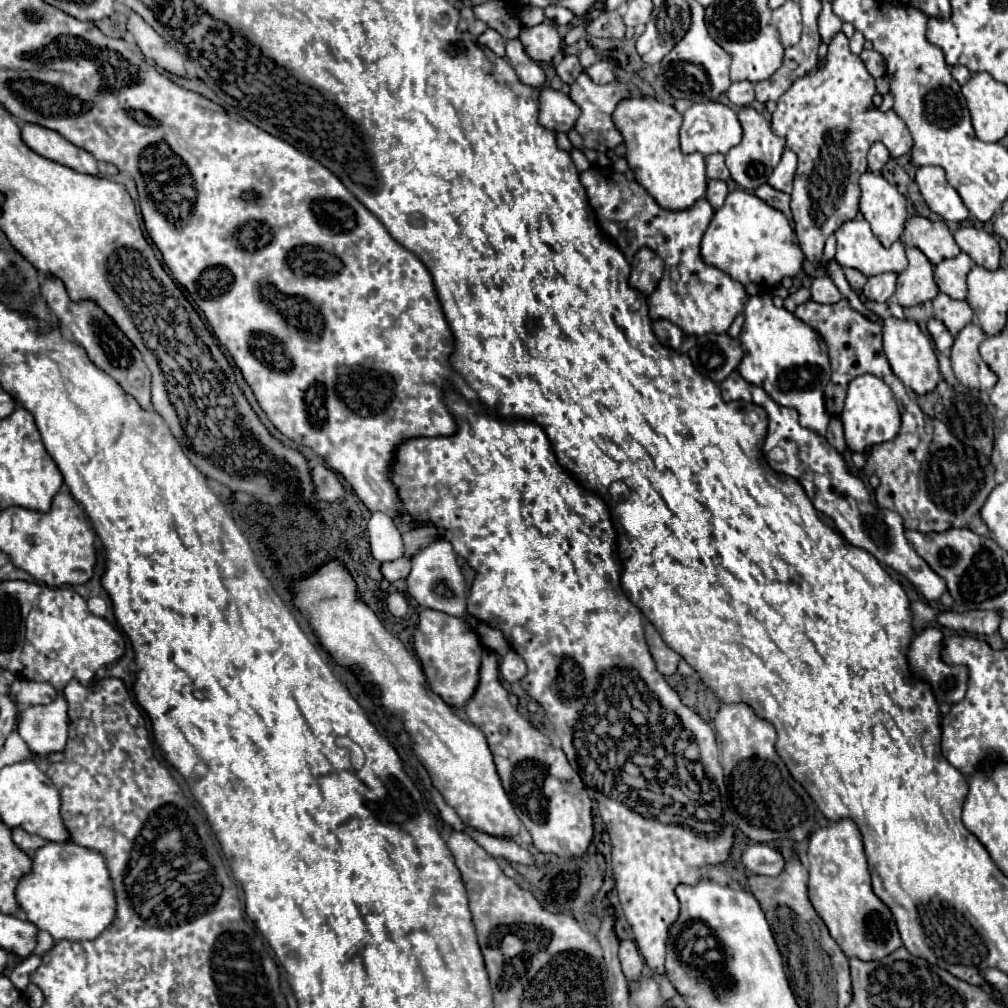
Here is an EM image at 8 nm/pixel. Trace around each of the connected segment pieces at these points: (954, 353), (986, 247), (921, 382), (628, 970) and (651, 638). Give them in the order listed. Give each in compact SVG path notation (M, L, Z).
M969 322L957 336L951 348L951 364L957 380L967 388L991 390L997 382L997 376L985 364L979 354L979 344L985 338L985 332L979 324Z
M963 224L955 230L953 238L959 244L959 248L971 256L975 264L985 266L987 270L999 268L999 260L1001 260L999 242L985 230Z
M885 318L883 320L883 350L885 356L891 364L891 370L895 372L895 376L913 392L917 394L925 394L931 392L941 374L939 374L939 364L937 364L937 356L935 356L935 348L929 342L929 338L921 332L919 324L913 320L899 320L899 318Z
M625 940L619 946L619 960L621 960L621 970L625 974L625 978L635 984L641 978L641 970L643 970L643 958L635 946L633 940Z
M645 622L645 638L647 638L647 644L649 644L649 650L653 654L653 660L657 664L657 670L665 676L669 674L675 674L677 670L677 662L681 660L681 656L671 650L659 636L659 632L655 630L655 626L651 622Z

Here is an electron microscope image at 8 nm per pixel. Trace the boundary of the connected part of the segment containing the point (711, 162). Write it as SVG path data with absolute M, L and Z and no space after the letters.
M723 154L705 156L705 164L707 164L707 178L719 178L719 180L727 180L729 178L729 170L725 166Z

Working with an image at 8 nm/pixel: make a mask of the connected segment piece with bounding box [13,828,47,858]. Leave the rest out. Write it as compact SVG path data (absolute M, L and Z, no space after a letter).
M13 828L13 842L27 854L33 858L33 854L47 844L47 840L43 840L41 836L33 836L33 834L27 834L25 830L21 828Z

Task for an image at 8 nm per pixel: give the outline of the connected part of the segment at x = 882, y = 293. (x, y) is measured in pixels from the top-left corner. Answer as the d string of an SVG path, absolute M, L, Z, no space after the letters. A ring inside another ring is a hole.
M885 272L885 274L879 274L879 276L871 276L867 280L865 288L863 288L863 296L867 300L885 302L895 292L895 282L897 282L897 274L893 274L893 272Z

